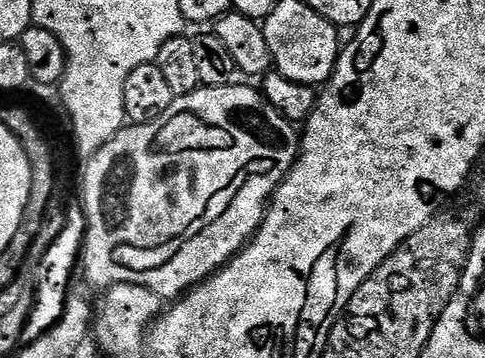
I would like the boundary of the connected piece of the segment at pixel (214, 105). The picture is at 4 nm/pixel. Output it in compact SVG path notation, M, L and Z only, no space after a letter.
M250 84L226 85L225 87L200 87L184 97L176 97L174 103L156 121L144 125L128 124L105 147L101 147L87 162L83 173L83 212L87 214L87 231L81 246L81 273L95 289L106 291L115 285L136 285L145 287L160 299L178 299L184 293L200 285L215 273L218 273L235 254L240 253L244 245L259 232L263 214L279 184L295 168L301 152L301 137L296 126L285 120L263 96L258 88L250 89Z

